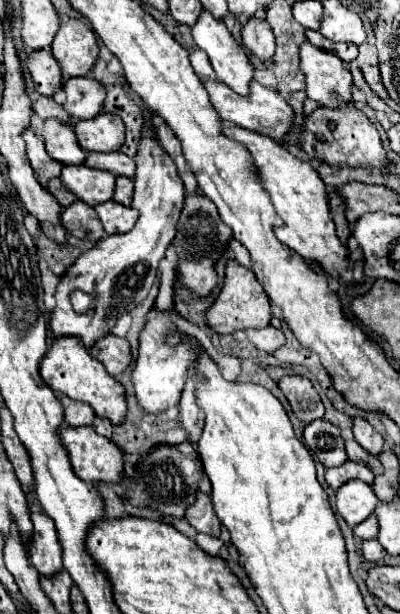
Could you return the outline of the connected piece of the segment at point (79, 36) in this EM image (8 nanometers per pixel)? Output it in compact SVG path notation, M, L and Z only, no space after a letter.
M69 18L59 26L51 48L65 76L85 76L99 54L93 30L75 18Z

